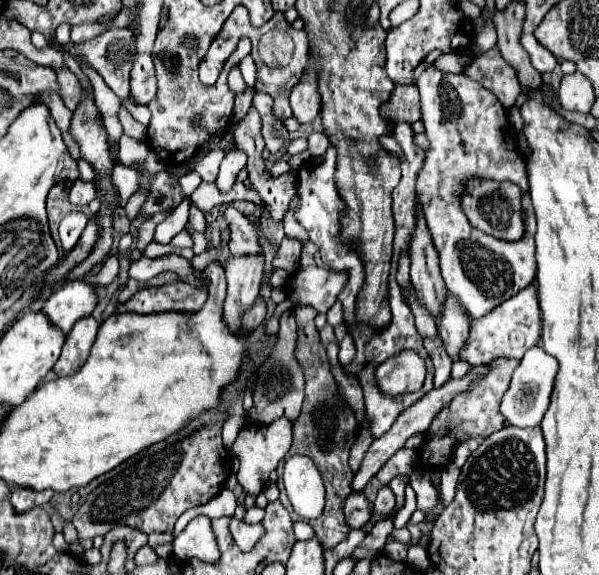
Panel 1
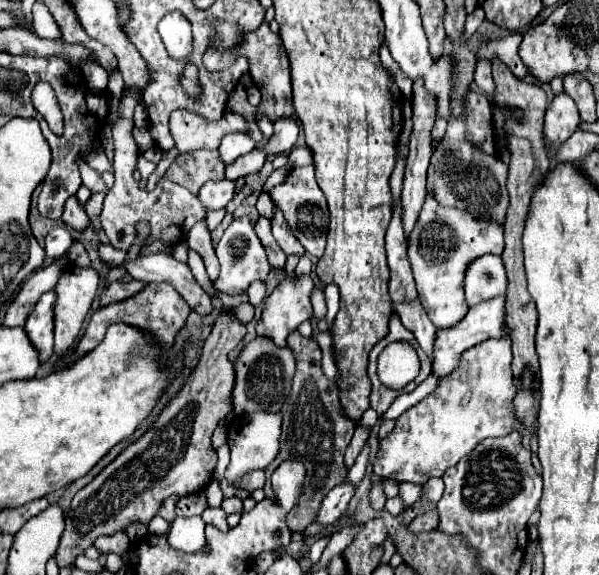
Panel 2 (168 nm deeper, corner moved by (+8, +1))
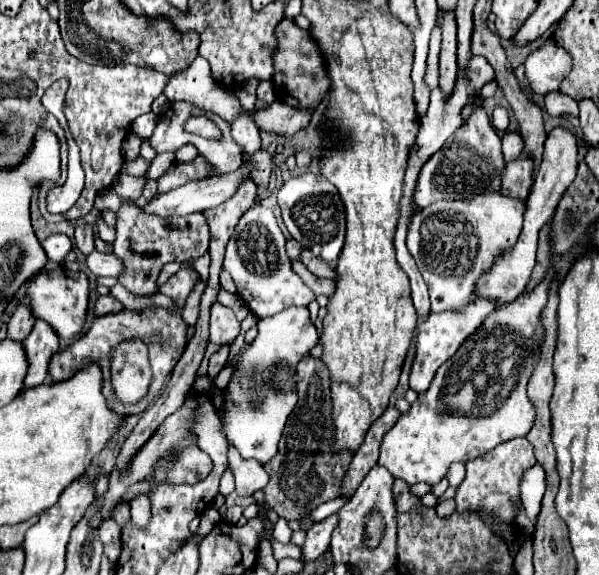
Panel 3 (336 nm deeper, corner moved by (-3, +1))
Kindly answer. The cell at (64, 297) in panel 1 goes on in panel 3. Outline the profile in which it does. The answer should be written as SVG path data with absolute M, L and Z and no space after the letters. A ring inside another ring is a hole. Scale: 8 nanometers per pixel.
M36 320L32 332L22 342L22 348L28 356L28 372L26 372L22 390L28 390L32 386L40 386L46 382L48 364L50 364L50 358L58 352L60 340L44 320Z

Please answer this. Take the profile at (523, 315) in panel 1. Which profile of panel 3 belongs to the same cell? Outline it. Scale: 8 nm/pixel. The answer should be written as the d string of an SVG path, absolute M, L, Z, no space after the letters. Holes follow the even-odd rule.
M476 300L472 304L468 304L468 308L464 308L464 312L440 312L440 314L430 314L424 322L418 324L416 328L416 352L414 352L414 360L412 360L412 368L410 368L410 388L414 392L426 392L436 370L440 368L440 364L444 364L452 354L456 354L456 350L460 348L460 344L480 328L480 324L484 322L484 318L496 308L498 304L488 302L488 300Z

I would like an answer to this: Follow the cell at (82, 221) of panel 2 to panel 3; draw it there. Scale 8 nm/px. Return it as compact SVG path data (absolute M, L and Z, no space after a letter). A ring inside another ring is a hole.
M78 224L74 244L82 254L90 254L94 250L94 228L90 224Z

